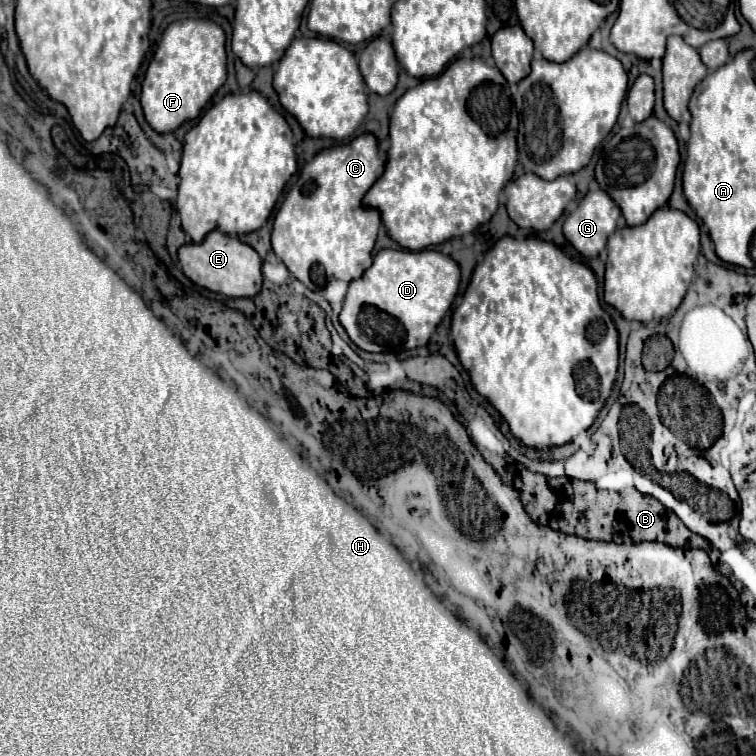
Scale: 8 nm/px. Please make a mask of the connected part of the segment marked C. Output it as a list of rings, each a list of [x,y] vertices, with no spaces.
[[[361,135],[347,145],[323,149],[301,169],[297,183],[287,191],[283,205],[275,215],[271,247],[275,255],[285,263],[289,273],[305,287],[315,289],[315,283],[311,281],[313,265],[321,265],[325,269],[325,279],[339,279],[345,283],[359,279],[363,271],[371,265],[371,251],[375,245],[377,231],[381,227],[381,217],[375,209],[365,209],[361,205],[361,199],[369,191],[369,187],[381,177],[383,169],[385,159],[379,157],[377,139],[373,135]]]

